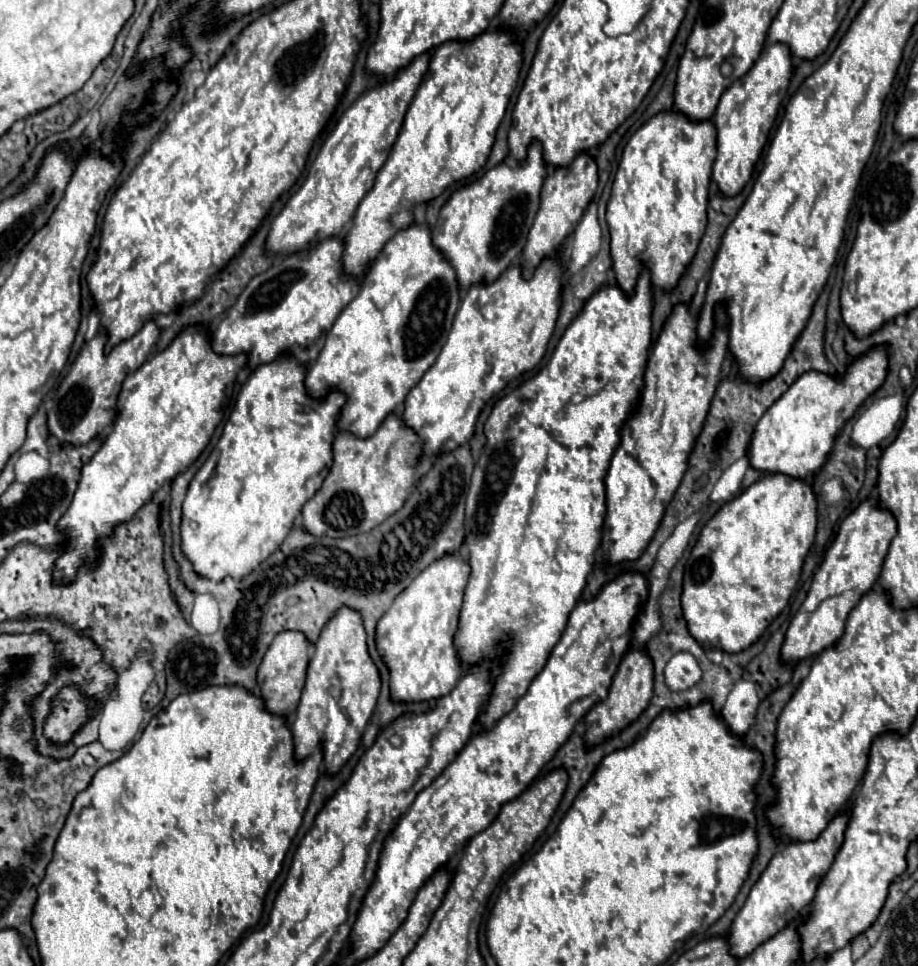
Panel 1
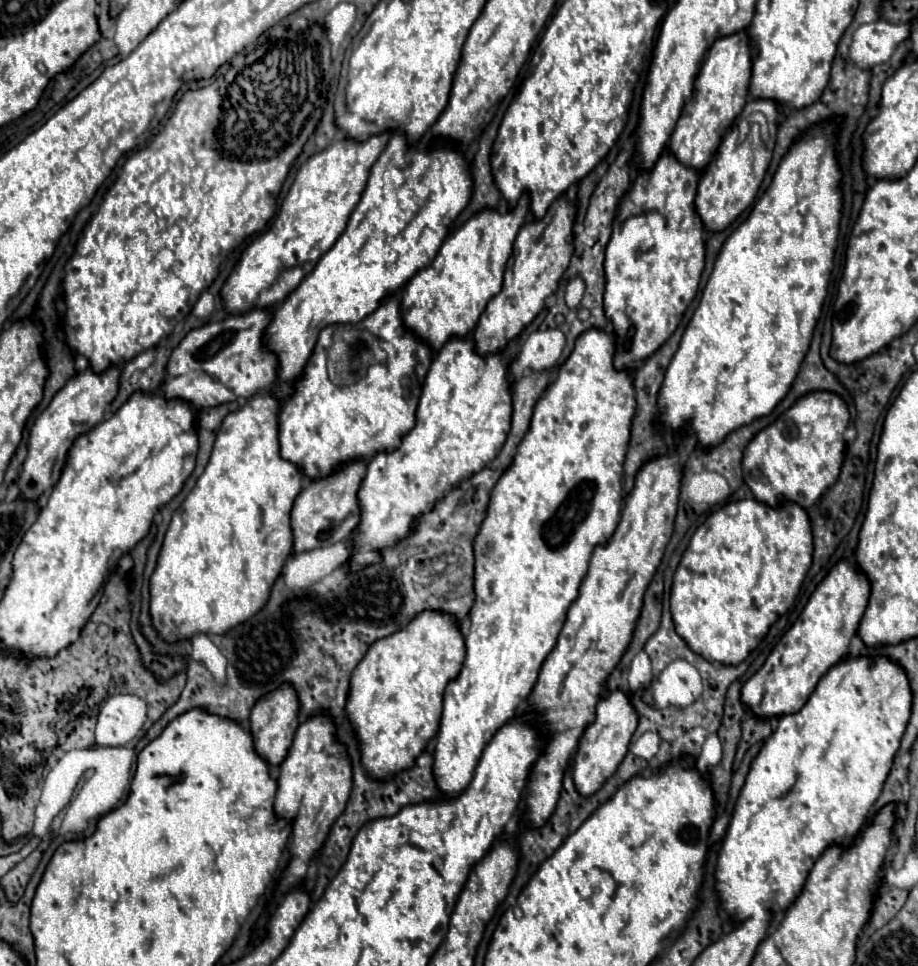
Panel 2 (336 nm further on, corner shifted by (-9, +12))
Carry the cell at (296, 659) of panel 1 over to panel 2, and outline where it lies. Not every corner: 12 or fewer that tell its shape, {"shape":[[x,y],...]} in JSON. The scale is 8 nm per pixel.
{"shape":[[290,683],[260,697],[250,713],[254,747],[278,765],[300,725]]}

